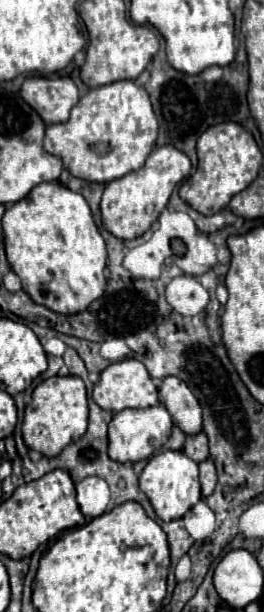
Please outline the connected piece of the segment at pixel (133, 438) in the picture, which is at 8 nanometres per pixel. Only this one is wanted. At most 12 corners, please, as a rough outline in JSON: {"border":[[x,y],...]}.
{"border":[[163,404],[109,422],[109,458],[147,460],[169,440]]}

